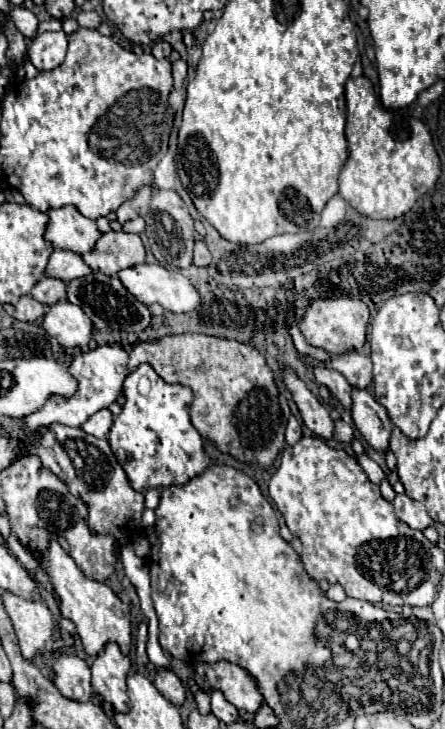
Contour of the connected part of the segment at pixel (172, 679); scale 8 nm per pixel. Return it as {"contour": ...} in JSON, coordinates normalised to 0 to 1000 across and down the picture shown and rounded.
{"contour":[[[362,919],[362,922],[353,922],[348,941],[393,968],[407,968],[416,963],[416,957],[420,957],[420,941],[411,938],[411,933],[389,919]]]}

